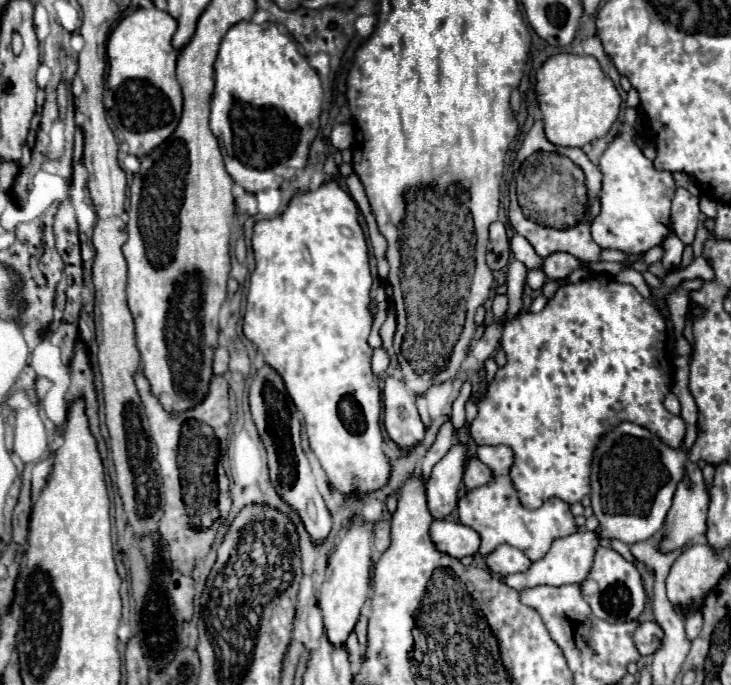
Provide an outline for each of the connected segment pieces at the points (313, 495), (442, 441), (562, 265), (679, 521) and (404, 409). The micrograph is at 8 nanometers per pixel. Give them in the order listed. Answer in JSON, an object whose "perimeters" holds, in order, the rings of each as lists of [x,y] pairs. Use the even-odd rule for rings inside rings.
{"perimeters":[[[[266,364],[256,372],[254,382],[250,386],[250,408],[252,408],[252,418],[258,426],[258,434],[266,446],[266,452],[268,452],[270,478],[272,478],[276,492],[284,498],[286,504],[292,506],[292,510],[296,510],[300,514],[312,540],[316,540],[316,542],[324,540],[330,532],[332,522],[330,522],[328,508],[326,508],[326,504],[314,484],[310,464],[308,464],[308,460],[302,452],[302,446],[300,446],[298,410],[294,408],[280,376],[272,368],[268,368]]],[[[448,420],[448,422],[444,422],[444,424],[440,426],[440,430],[438,430],[438,434],[436,434],[436,440],[432,442],[432,446],[428,448],[428,452],[426,452],[426,456],[424,456],[424,462],[422,462],[422,468],[420,468],[424,480],[428,480],[432,466],[450,450],[452,438],[454,438],[454,426],[452,426],[452,422]]],[[[556,252],[548,256],[542,264],[542,270],[548,280],[564,280],[576,268],[584,268],[584,262],[576,260],[576,256],[566,252]]],[[[688,464],[686,468],[686,476],[682,478],[682,482],[678,484],[676,492],[674,492],[674,498],[672,498],[672,506],[668,510],[668,516],[666,516],[666,526],[664,526],[664,532],[662,532],[662,538],[660,538],[660,544],[658,544],[658,550],[668,554],[672,550],[680,550],[680,548],[686,548],[696,536],[702,536],[706,534],[706,514],[708,514],[708,506],[710,506],[710,488],[708,484],[704,482],[704,476],[702,476],[702,470],[698,464]]],[[[386,378],[384,396],[384,426],[388,436],[402,448],[410,450],[424,438],[424,424],[420,420],[414,394],[398,378]]]]}

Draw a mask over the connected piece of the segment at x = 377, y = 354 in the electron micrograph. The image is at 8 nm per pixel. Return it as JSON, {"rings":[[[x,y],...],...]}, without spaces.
{"rings":[[[378,348],[374,350],[374,356],[372,356],[372,370],[376,376],[380,376],[390,364],[390,354],[384,350],[384,348]]]}

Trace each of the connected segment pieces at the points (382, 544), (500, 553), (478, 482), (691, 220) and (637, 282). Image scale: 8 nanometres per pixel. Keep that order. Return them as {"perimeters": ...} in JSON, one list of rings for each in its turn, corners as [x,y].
{"perimeters":[[[[378,520],[374,524],[374,550],[384,552],[390,546],[390,520]]],[[[500,544],[494,552],[490,552],[484,558],[486,566],[494,572],[494,574],[516,574],[516,572],[526,572],[532,562],[514,546],[508,544]]],[[[472,456],[468,460],[468,466],[466,466],[466,472],[464,472],[464,484],[466,484],[466,490],[474,490],[474,488],[480,488],[488,482],[494,480],[494,474],[490,472],[490,468],[486,464],[482,464],[478,460],[478,456]]],[[[678,188],[672,200],[672,230],[684,242],[684,246],[690,246],[694,242],[698,216],[698,198],[694,198],[686,188]]],[[[626,268],[626,270],[622,270],[620,274],[616,274],[616,280],[618,280],[618,282],[630,282],[630,284],[634,284],[636,290],[638,290],[644,298],[650,298],[650,300],[654,302],[652,292],[650,292],[650,288],[646,286],[646,282],[644,282],[643,275],[640,274],[640,272],[632,270],[632,268]]]]}

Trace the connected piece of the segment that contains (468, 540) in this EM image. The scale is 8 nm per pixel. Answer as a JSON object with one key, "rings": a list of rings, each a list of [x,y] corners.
{"rings":[[[434,520],[430,528],[430,538],[434,546],[452,556],[452,558],[464,558],[478,552],[480,536],[464,524],[452,522],[452,520]]]}

